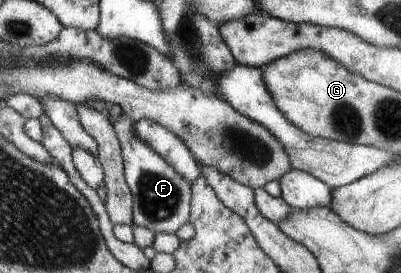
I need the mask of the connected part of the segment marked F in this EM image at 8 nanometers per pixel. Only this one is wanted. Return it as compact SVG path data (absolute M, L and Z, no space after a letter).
M89 98L84 103L90 108L100 111L115 127L116 134L123 147L123 163L126 167L128 186L134 195L134 217L131 225L141 226L158 233L176 234L191 218L190 199L192 196L190 183L156 150L144 142L135 133L135 122L128 115L120 114L112 118L110 105L102 99Z

